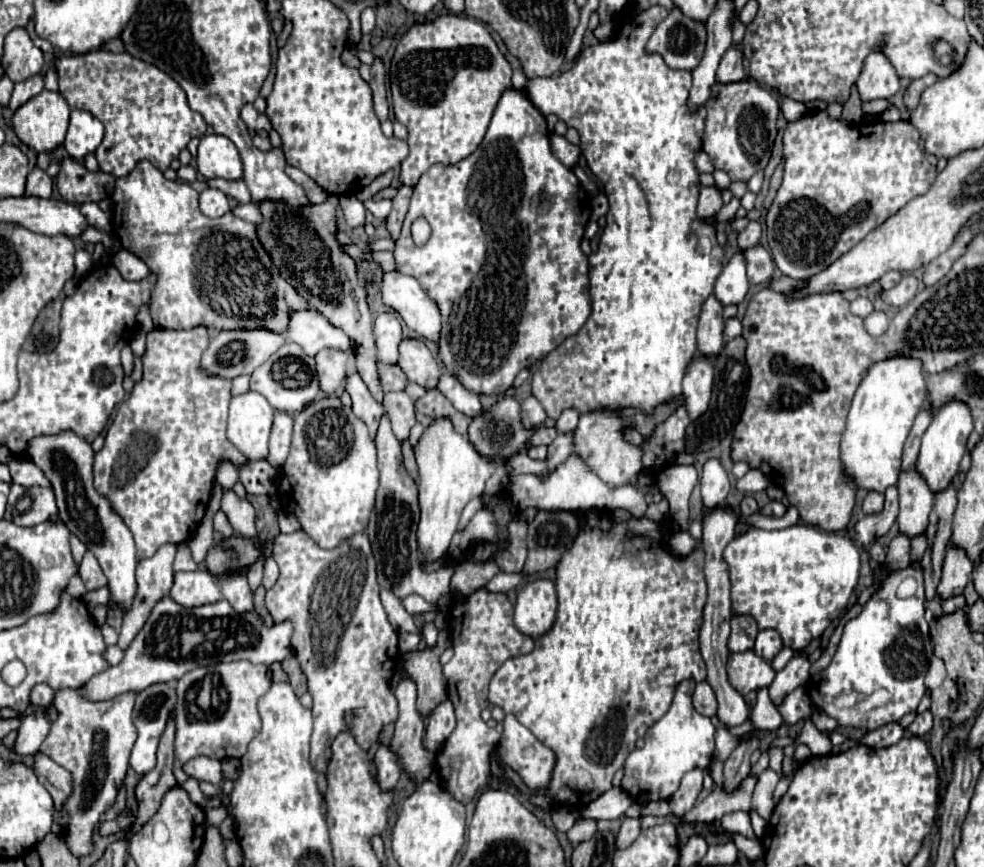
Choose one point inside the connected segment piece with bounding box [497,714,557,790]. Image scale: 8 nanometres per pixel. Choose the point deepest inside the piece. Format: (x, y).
(532, 760)

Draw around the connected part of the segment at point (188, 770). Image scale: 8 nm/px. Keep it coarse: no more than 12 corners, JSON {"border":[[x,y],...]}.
{"border":[[207,756],[183,764],[183,772],[197,780],[219,784],[223,780],[219,760]]}

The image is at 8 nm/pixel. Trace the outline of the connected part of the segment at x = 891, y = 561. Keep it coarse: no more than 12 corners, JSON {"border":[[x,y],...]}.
{"border":[[897,534],[887,550],[885,572],[907,568],[909,538]]}

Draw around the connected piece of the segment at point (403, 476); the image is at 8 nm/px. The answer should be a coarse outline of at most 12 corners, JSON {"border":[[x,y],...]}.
{"border":[[387,414],[367,534],[379,586],[401,600],[449,592],[455,564],[421,570],[417,484]]}

